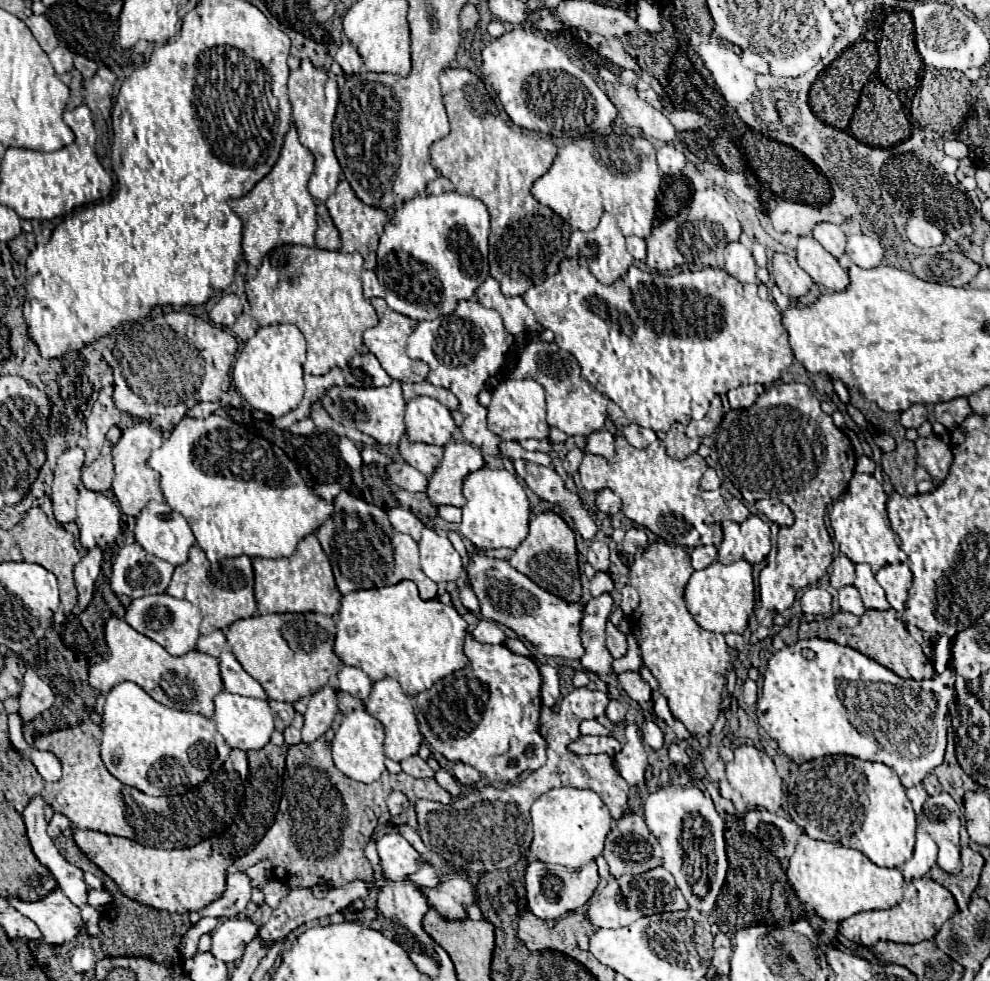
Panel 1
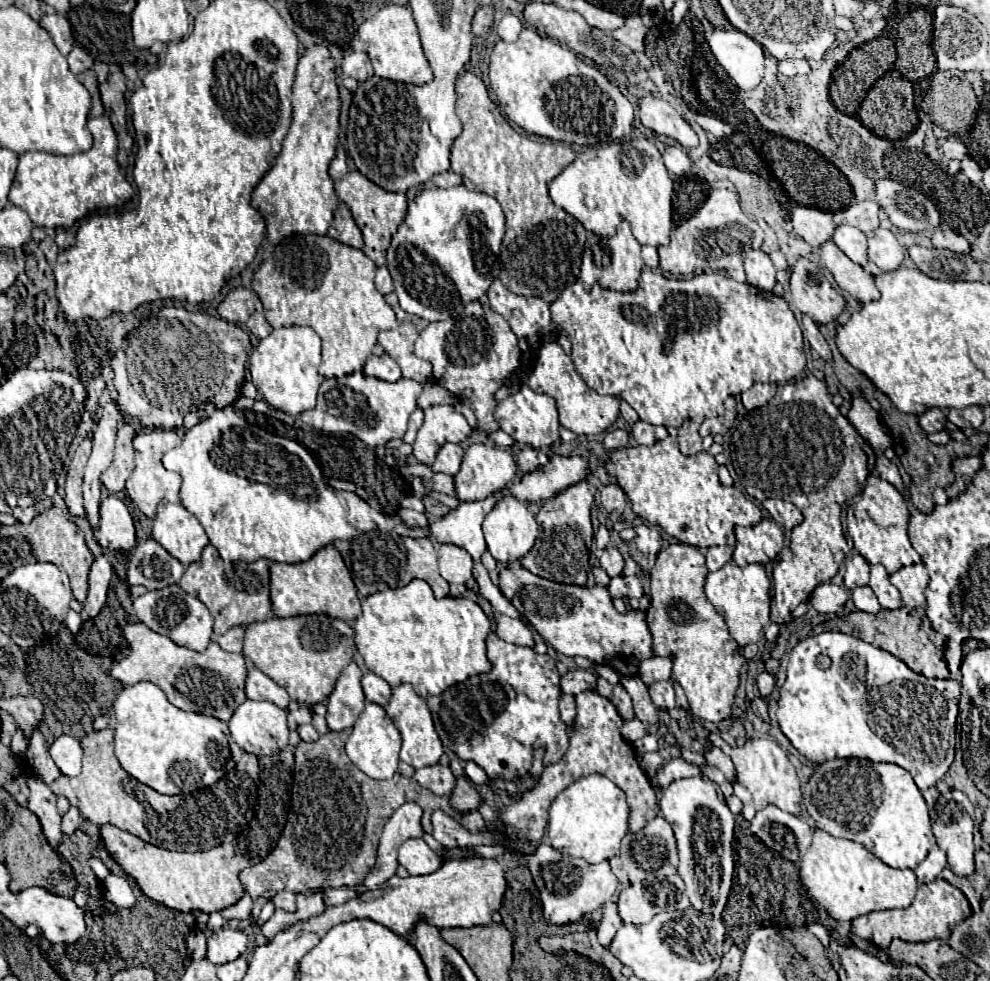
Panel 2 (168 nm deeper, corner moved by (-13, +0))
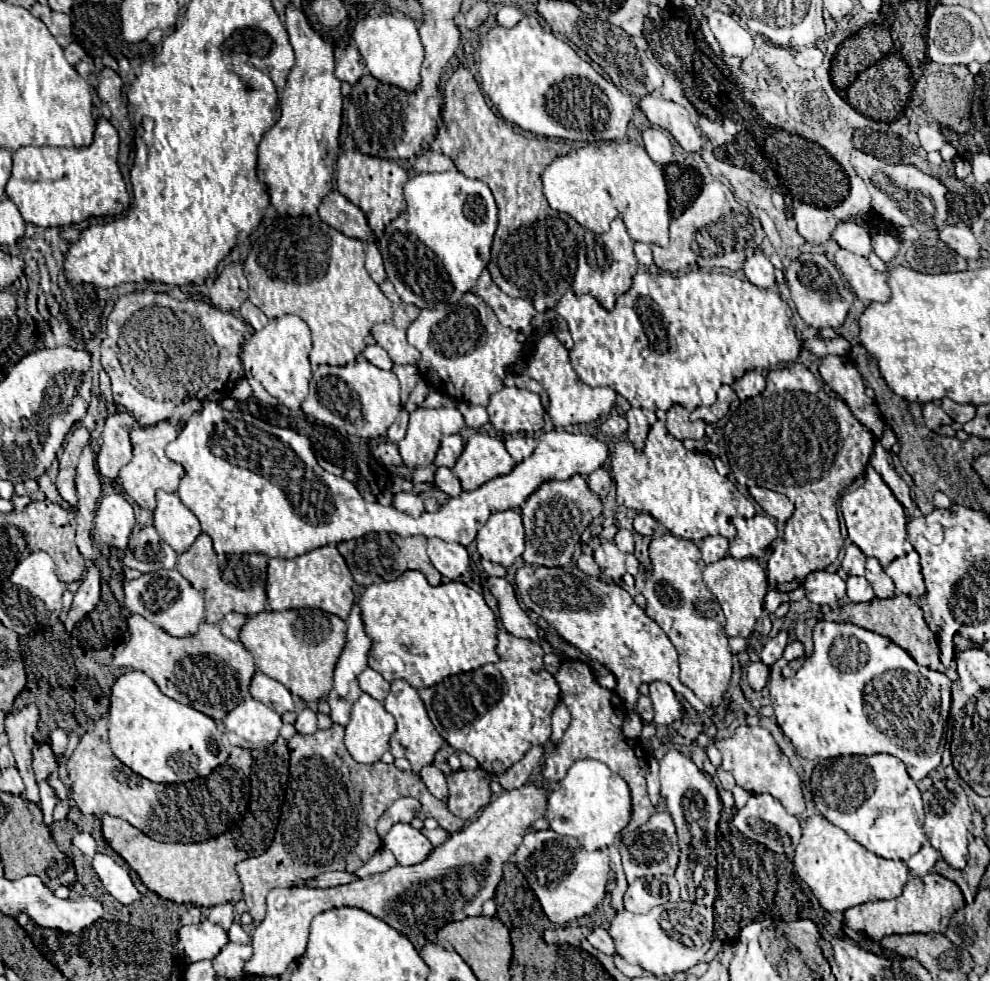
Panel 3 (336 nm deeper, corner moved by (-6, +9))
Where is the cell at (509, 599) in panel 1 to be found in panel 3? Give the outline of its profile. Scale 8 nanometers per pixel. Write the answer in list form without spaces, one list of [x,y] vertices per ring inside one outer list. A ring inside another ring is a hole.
[[[524,565],[514,575],[514,585],[520,593],[526,609],[534,611],[538,617],[546,619],[552,629],[560,633],[568,643],[578,647],[590,659],[602,663],[608,671],[616,675],[618,689],[628,711],[636,709],[638,687],[650,681],[664,681],[666,667],[670,665],[671,687],[678,695],[686,697],[696,713],[704,713],[706,705],[680,683],[678,679],[678,653],[666,633],[644,613],[642,607],[618,585],[592,579],[578,567],[534,567]]]

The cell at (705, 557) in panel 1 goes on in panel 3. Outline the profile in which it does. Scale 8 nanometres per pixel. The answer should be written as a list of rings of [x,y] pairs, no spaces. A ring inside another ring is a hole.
[[[716,535],[716,537],[706,537],[700,545],[700,551],[702,551],[702,559],[706,563],[714,563],[722,557],[728,555],[728,539]]]

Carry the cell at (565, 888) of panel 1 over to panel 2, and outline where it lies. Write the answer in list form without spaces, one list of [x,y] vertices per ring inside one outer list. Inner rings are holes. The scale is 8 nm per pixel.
[[[539,844],[535,852],[531,854],[509,854],[511,858],[517,858],[521,864],[525,864],[533,876],[533,882],[539,890],[541,902],[543,902],[543,916],[549,924],[565,926],[571,922],[581,920],[585,914],[595,912],[601,908],[611,896],[615,894],[619,880],[611,872],[609,862],[589,864],[583,858],[573,858],[557,852],[551,844]]]

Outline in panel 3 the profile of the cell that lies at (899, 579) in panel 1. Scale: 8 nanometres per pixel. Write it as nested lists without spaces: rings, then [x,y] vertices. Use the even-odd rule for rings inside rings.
[[[910,551],[904,557],[898,557],[884,571],[894,581],[896,595],[904,593],[912,599],[920,599],[924,595],[926,587],[924,587],[924,579],[920,573],[920,561],[918,561],[916,551]]]

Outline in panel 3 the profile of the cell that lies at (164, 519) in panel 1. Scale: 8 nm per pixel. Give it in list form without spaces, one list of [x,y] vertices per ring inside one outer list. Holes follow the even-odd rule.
[[[158,491],[156,501],[158,505],[154,509],[154,527],[160,533],[160,537],[178,555],[182,555],[202,533],[200,523],[176,493]]]

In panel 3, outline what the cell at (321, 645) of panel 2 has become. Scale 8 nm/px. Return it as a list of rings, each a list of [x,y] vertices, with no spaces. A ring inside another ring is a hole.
[[[290,609],[290,611],[282,611],[282,613],[262,611],[244,623],[244,627],[240,631],[240,641],[248,649],[248,653],[252,653],[258,671],[280,681],[282,685],[286,685],[292,691],[292,695],[298,695],[304,701],[320,701],[332,689],[334,665],[346,643],[346,621],[342,621],[340,617],[336,617],[332,613],[320,611],[320,609],[300,609],[300,611]]]

